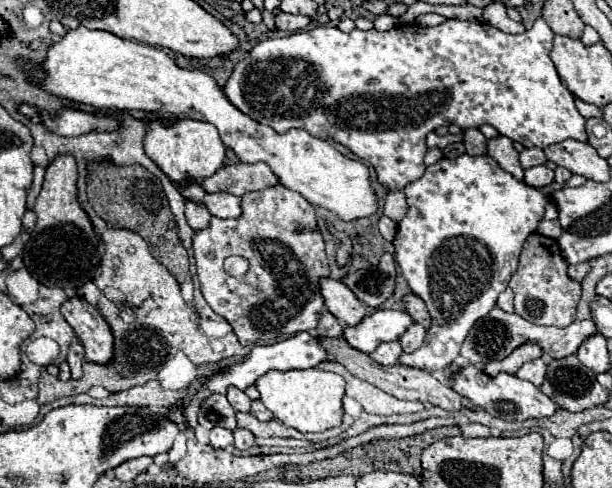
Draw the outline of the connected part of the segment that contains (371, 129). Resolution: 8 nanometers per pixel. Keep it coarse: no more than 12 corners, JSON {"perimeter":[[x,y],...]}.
{"perimeter":[[543,18],[267,38],[231,104],[393,192],[443,124],[587,140]]}

